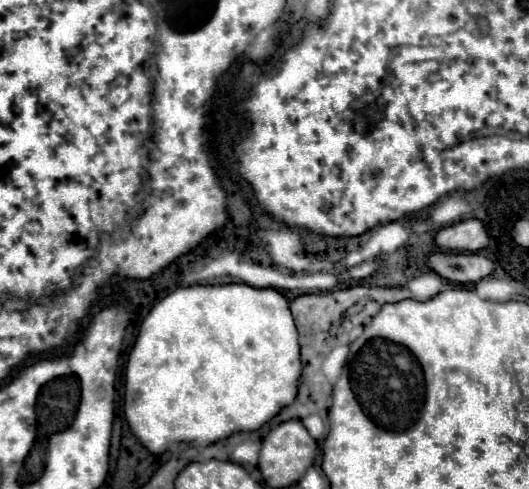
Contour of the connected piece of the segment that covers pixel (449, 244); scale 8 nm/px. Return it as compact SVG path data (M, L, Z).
M462 220L454 226L440 228L434 236L436 246L456 252L478 252L488 246L488 232L480 220Z

